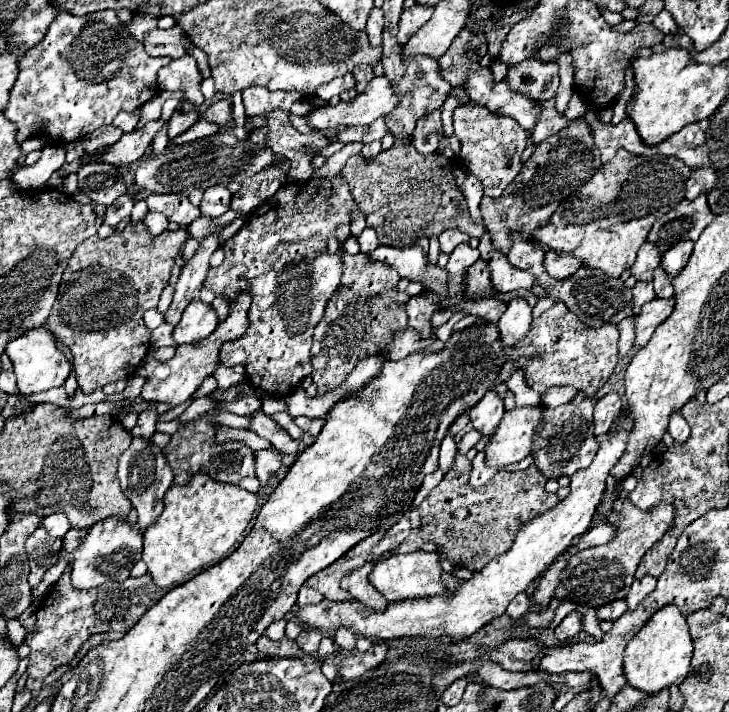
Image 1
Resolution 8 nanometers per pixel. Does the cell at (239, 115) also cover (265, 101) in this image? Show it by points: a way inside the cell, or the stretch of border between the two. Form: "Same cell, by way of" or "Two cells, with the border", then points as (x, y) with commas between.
Two cells, with the border (243, 91), (242, 98), (244, 99), (244, 108), (246, 108), (246, 114), (248, 117)

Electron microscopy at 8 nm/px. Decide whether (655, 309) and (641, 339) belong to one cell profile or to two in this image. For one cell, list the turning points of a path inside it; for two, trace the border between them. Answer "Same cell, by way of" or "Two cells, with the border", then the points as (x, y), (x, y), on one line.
Same cell, by way of (639, 331)

